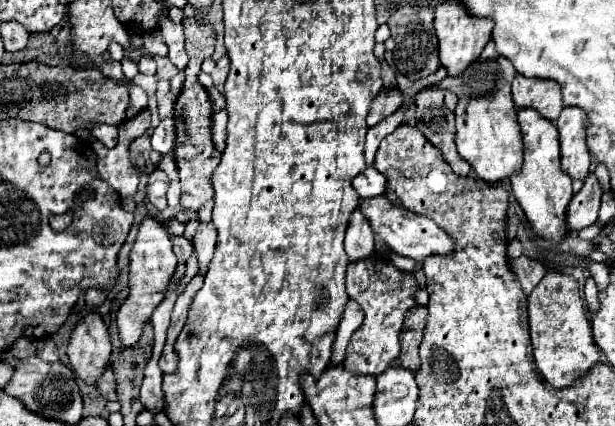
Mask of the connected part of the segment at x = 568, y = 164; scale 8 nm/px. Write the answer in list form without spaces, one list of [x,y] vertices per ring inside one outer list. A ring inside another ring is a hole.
[[[564,106],[556,126],[560,130],[562,170],[570,178],[586,178],[590,168],[590,154],[586,148],[586,124],[588,116],[582,108]]]

